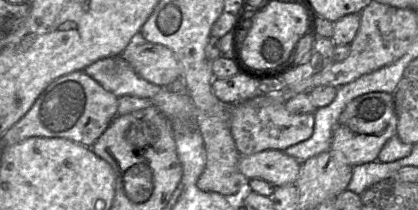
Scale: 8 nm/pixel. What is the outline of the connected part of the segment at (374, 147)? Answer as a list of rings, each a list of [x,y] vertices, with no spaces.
[[[371,92],[347,104],[333,133],[330,151],[335,157],[352,167],[373,162],[386,142],[397,134],[397,115],[394,96],[385,92]]]

